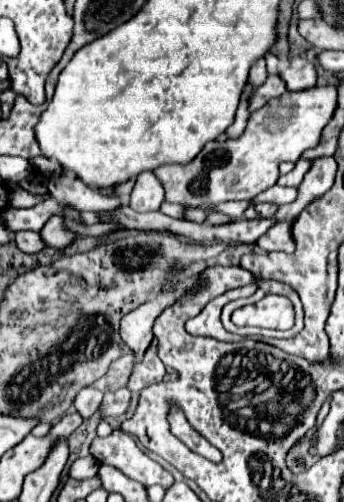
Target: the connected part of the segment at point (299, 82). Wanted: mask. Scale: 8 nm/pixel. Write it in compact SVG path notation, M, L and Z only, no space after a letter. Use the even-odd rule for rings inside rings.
M293 58L289 68L283 70L279 76L283 76L283 82L287 86L287 90L295 92L295 90L307 90L315 86L315 66L311 62L307 62L305 58Z

